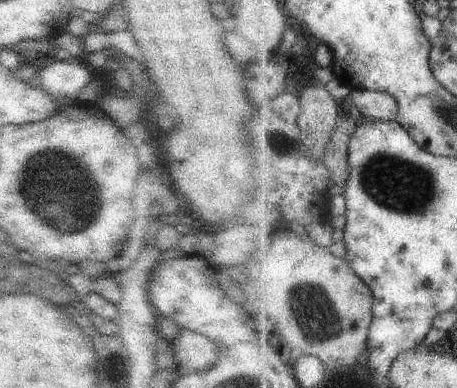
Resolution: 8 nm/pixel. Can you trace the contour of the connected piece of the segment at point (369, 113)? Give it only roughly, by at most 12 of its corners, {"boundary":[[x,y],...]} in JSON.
{"boundary":[[354,88],[347,99],[363,119],[395,121],[399,100],[380,90]]}

